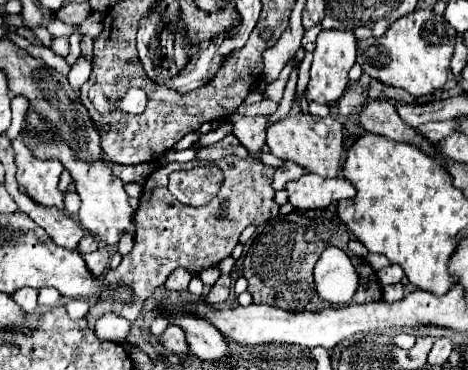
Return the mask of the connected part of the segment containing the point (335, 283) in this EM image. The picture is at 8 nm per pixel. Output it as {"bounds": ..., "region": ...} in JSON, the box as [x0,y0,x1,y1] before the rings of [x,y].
{"bounds":[314,247,359,305],"region":[[[327,247],[314,267],[316,292],[330,304],[346,305],[359,286],[359,276],[341,249]]]}

